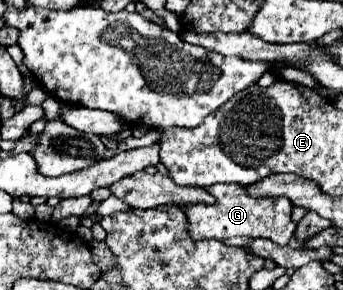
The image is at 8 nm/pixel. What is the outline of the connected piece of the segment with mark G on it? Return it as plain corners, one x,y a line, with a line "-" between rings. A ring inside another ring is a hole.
214,184
208,190
216,198
214,206
192,204
184,208
190,224
190,236
194,236
194,240
228,240
234,236
254,236
270,238
276,244
286,246
294,236
296,222
292,220
292,202
288,198
250,198
238,184

